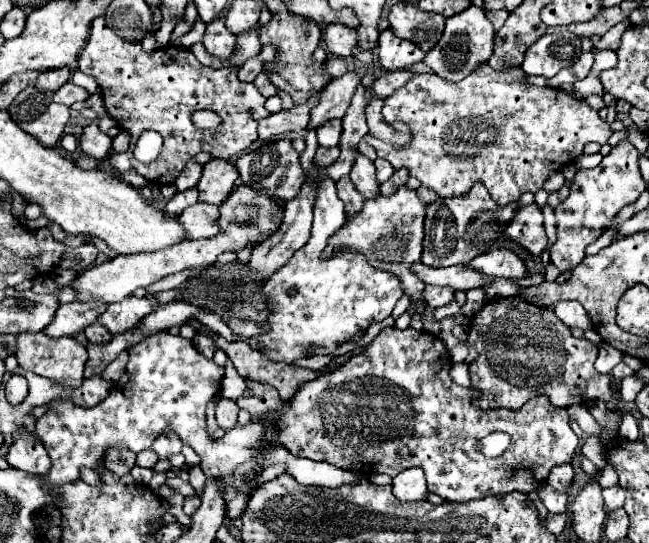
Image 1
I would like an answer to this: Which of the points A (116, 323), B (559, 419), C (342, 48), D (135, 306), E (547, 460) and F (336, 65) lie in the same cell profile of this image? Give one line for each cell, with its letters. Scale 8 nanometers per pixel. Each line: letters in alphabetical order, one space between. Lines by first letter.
A D
B E
C
F

